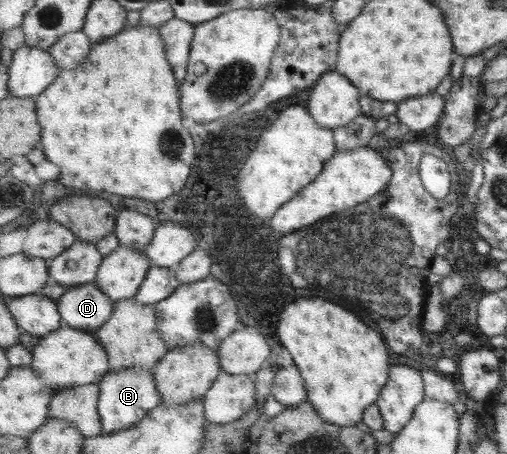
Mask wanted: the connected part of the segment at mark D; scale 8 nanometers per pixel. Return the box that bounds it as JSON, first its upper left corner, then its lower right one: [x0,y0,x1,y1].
[56,281,115,333]

